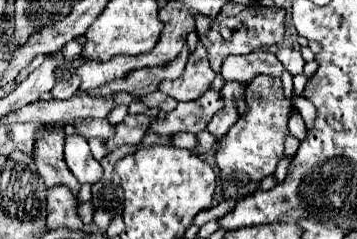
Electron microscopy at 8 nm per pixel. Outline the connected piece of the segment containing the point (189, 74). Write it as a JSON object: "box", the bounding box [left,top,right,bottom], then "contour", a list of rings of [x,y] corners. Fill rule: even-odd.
{"box":[159,41,215,101],"contour":[[[198,41],[197,51],[195,51],[195,55],[189,57],[183,75],[175,81],[163,81],[159,85],[159,89],[163,93],[169,93],[171,97],[175,97],[177,101],[195,101],[211,87],[213,79],[215,79],[215,73],[209,67],[207,51]]]}

